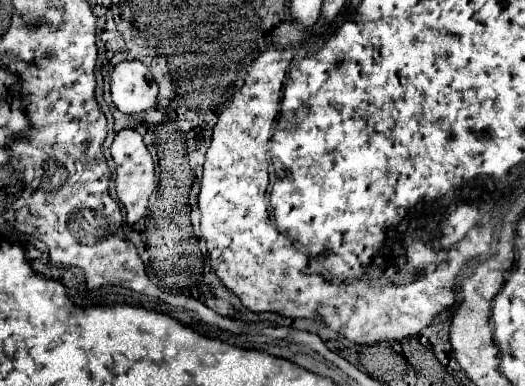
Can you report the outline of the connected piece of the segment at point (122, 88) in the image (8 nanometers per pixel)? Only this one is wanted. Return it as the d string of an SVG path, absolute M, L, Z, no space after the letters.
M121 62L111 72L111 98L123 114L141 114L157 106L159 88L145 64Z

